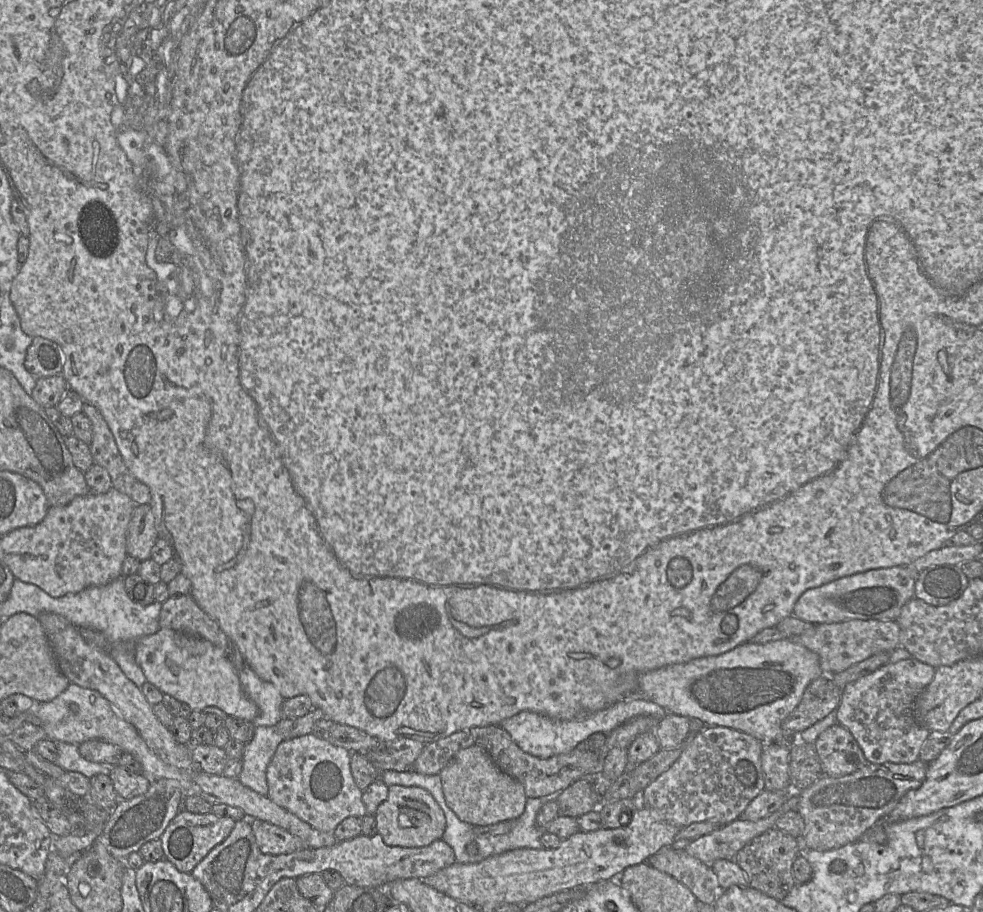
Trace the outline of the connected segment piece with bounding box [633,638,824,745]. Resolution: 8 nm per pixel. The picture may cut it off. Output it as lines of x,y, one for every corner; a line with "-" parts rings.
784,638
782,640
772,641
764,644
755,644
752,642
747,642
720,655
695,658
685,663
671,664
656,670
641,673
638,678
637,693
633,697
640,697
641,699
658,704
659,706
664,708
668,713
681,715
688,718
699,719
705,724
705,726
708,727
724,726
745,732
762,741
763,743
789,743
790,745
793,738
797,736
795,734
789,734
785,732
782,728
782,723
797,707
809,684
823,675
824,673
821,669
818,655
812,652
811,650
807,649
806,647
797,644
789,639

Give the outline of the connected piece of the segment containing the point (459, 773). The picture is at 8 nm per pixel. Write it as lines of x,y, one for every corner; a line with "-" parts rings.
473,745
458,751
439,776
448,807
460,820
473,826
515,821
525,810
528,797
523,785
502,771
481,746

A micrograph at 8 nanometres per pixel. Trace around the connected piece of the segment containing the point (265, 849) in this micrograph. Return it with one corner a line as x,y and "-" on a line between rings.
256,819
251,823
256,843
264,854
289,854
304,849
303,841
287,830

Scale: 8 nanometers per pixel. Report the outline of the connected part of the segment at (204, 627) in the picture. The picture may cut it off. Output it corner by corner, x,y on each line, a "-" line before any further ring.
191,595
169,597
162,603
159,624
160,628
205,639
223,650
229,646
227,635
218,623
199,607

